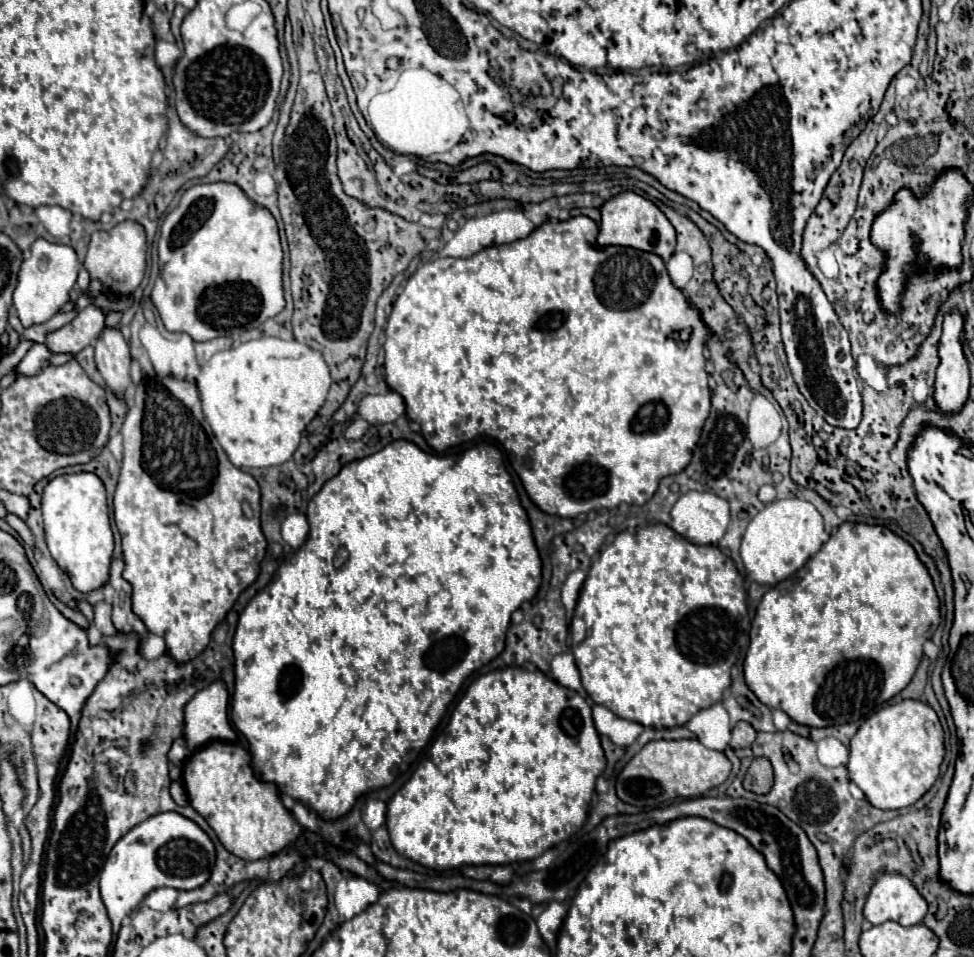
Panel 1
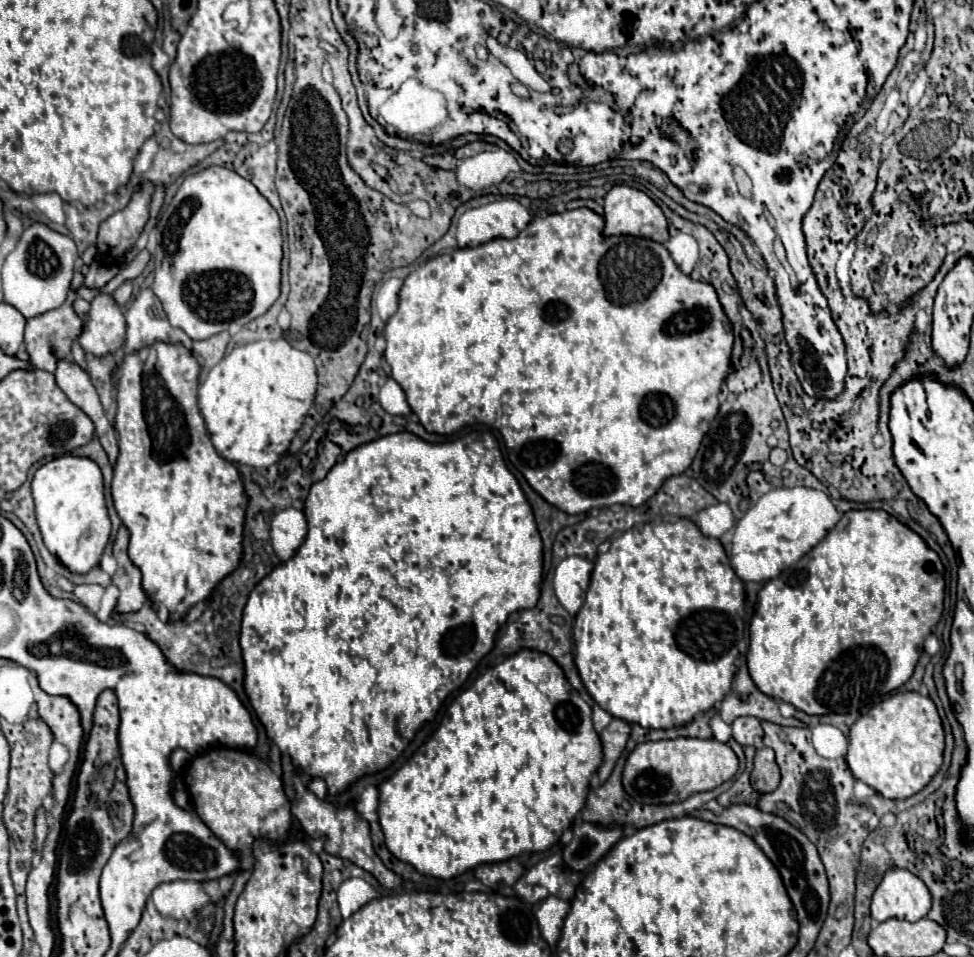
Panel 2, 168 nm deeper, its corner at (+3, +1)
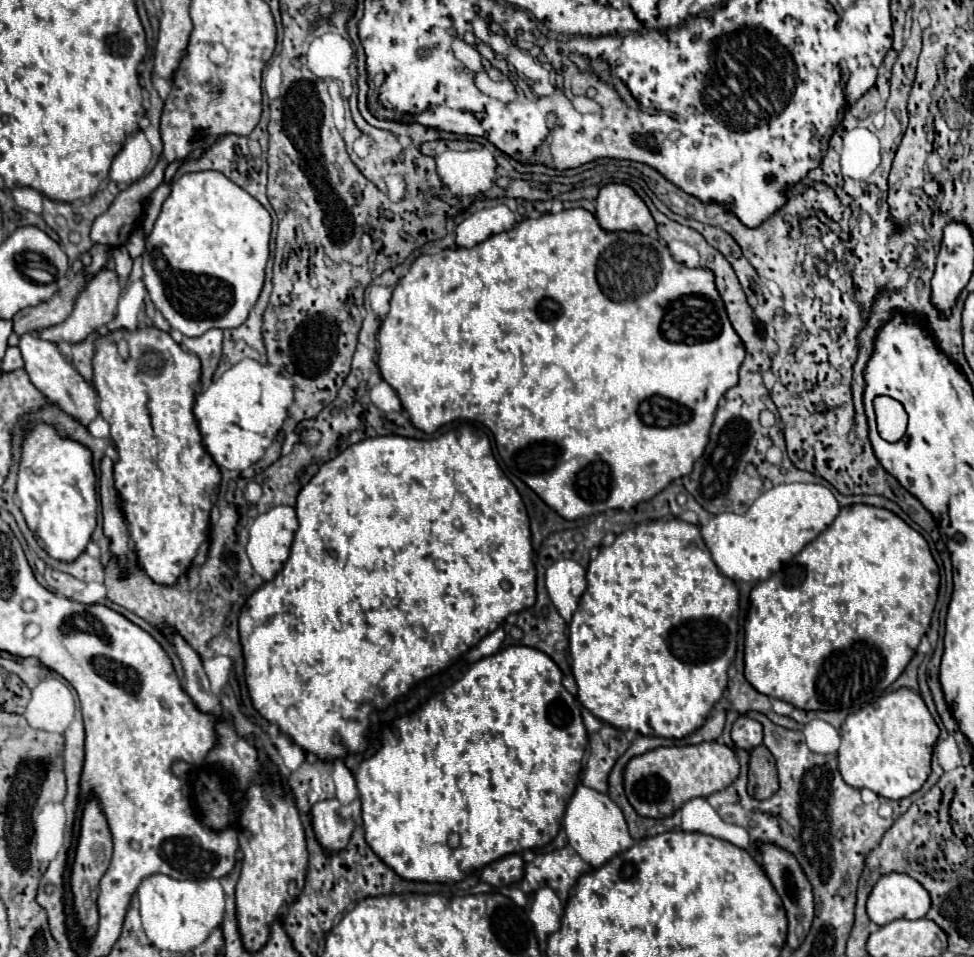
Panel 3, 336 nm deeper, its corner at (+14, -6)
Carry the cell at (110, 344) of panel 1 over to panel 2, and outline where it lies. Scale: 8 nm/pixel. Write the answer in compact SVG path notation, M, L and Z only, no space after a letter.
M98 295L84 319L84 329L78 337L78 343L86 353L92 353L94 357L106 357L122 347L124 329L124 313L112 295Z

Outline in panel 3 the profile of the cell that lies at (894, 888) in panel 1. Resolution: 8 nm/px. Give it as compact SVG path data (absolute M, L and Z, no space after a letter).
M885 874L877 880L869 900L867 914L869 918L885 926L893 920L919 920L931 908L929 892L907 874Z

